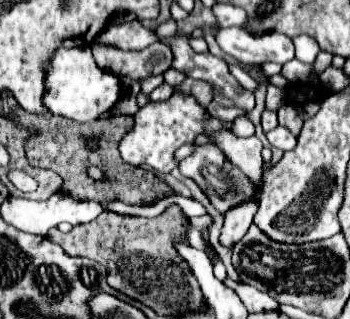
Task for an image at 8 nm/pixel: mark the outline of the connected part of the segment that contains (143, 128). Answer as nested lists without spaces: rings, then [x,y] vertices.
[[[176,92],[176,94],[172,94],[172,98],[168,98],[164,102],[148,102],[144,108],[140,108],[134,114],[132,130],[120,140],[120,148],[118,148],[120,156],[132,166],[148,164],[156,172],[164,172],[164,174],[172,172],[178,166],[174,152],[182,144],[194,142],[196,136],[204,134],[204,122],[208,118],[210,116],[208,116],[206,108],[202,108],[192,94]]]

